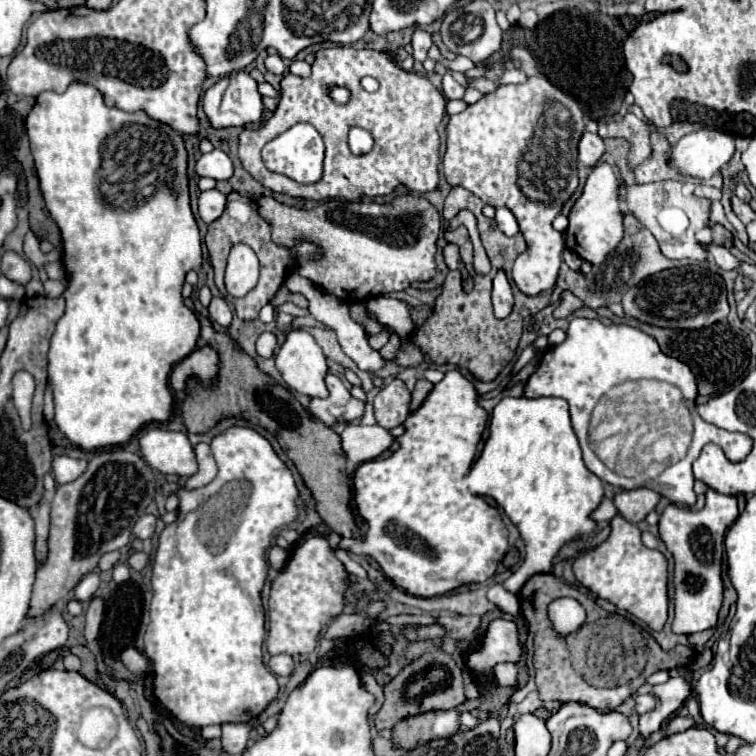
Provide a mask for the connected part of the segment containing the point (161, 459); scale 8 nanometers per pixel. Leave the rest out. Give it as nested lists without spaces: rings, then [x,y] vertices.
[[[155,427],[139,439],[139,445],[143,459],[147,459],[147,463],[163,475],[191,477],[197,471],[193,445],[181,431]]]

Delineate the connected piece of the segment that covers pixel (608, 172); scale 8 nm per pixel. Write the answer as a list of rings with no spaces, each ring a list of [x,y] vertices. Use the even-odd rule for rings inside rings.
[[[597,163],[583,185],[581,197],[575,201],[567,217],[569,227],[563,233],[565,245],[591,265],[599,265],[611,251],[615,251],[615,247],[623,239],[623,211],[617,189],[619,189],[619,179],[613,167],[607,163]]]

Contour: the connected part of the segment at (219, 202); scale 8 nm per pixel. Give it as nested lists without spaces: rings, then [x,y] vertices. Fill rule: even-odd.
[[[219,189],[201,191],[201,195],[199,195],[199,215],[205,223],[219,219],[223,209],[225,209],[225,195]]]

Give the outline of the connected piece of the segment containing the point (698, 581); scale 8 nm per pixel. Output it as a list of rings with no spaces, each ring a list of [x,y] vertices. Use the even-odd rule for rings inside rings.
[[[713,489],[705,493],[705,507],[701,511],[667,505],[659,519],[659,537],[675,559],[675,619],[673,631],[691,635],[715,627],[717,613],[723,601],[723,541],[731,523],[737,519],[737,499]]]

